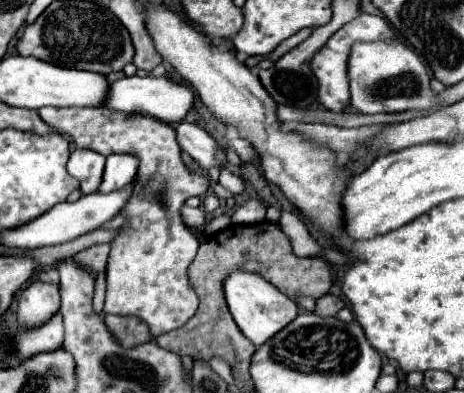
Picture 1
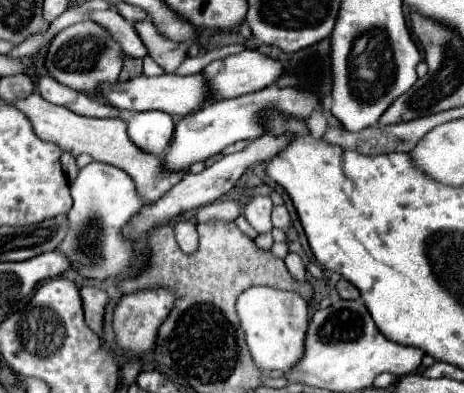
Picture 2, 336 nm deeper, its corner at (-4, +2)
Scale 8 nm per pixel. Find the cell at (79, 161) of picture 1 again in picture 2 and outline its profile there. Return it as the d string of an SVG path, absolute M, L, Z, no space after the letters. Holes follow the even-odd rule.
M90 162L70 184L70 194L74 198L74 206L68 212L68 232L56 250L64 254L72 268L84 278L106 280L128 272L134 262L134 242L126 238L122 230L144 206L134 180L116 166ZM120 252L122 260L112 260L120 256Z

